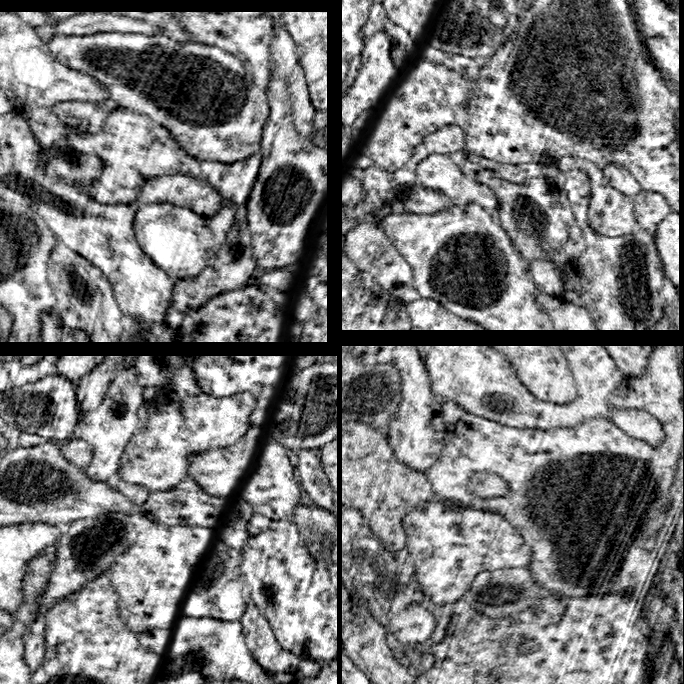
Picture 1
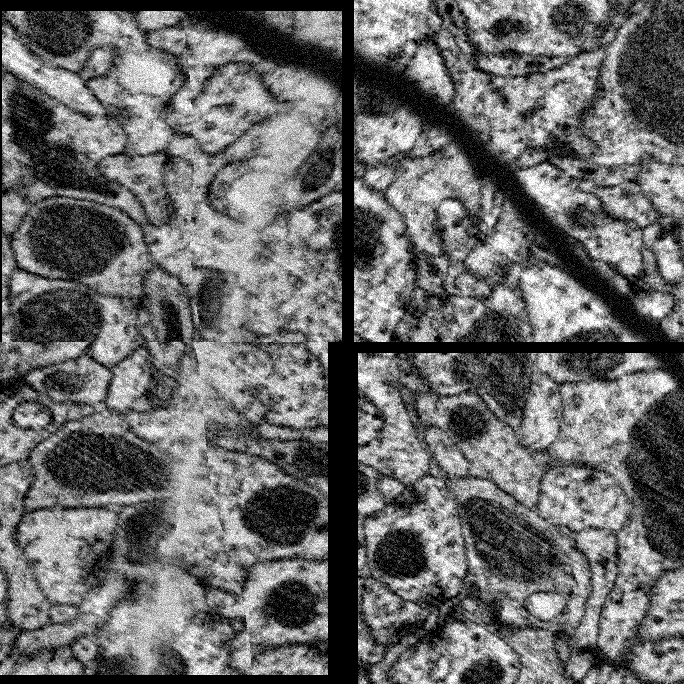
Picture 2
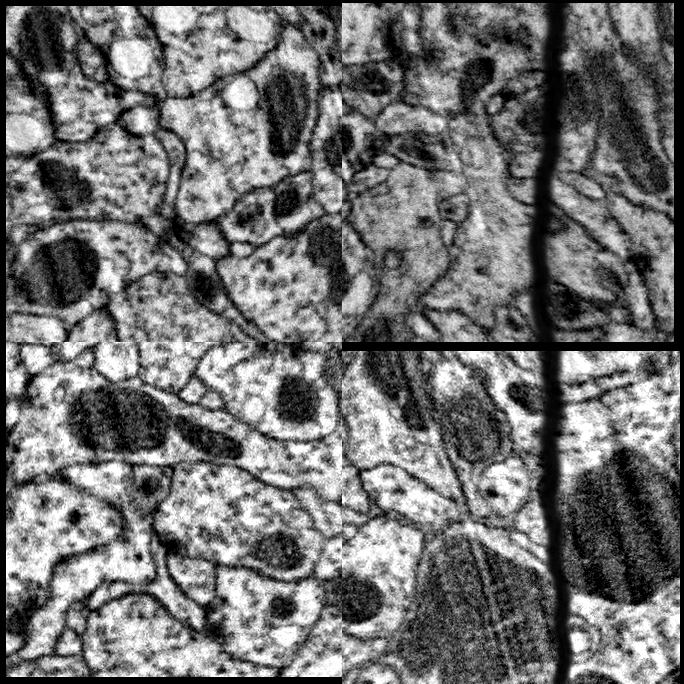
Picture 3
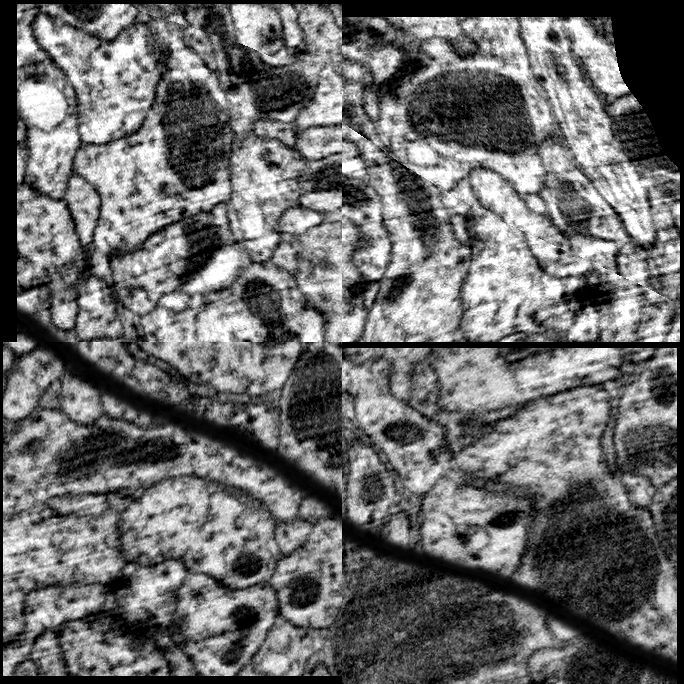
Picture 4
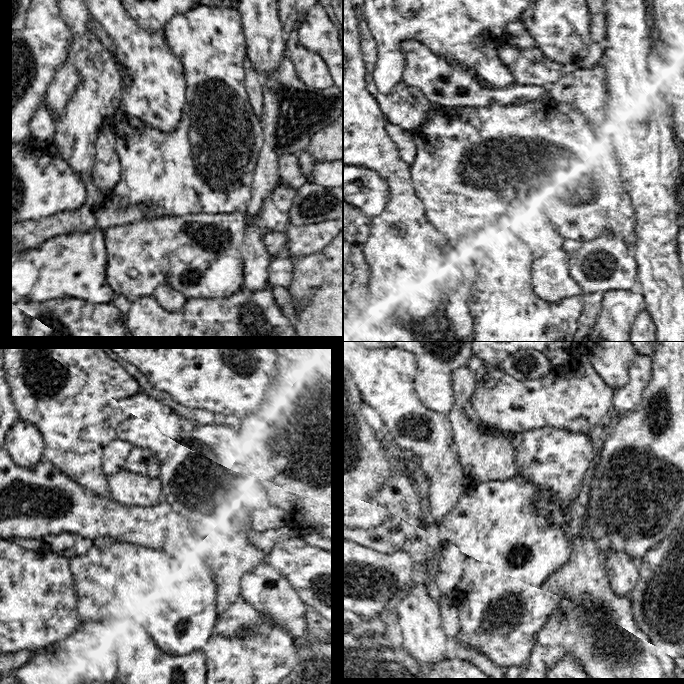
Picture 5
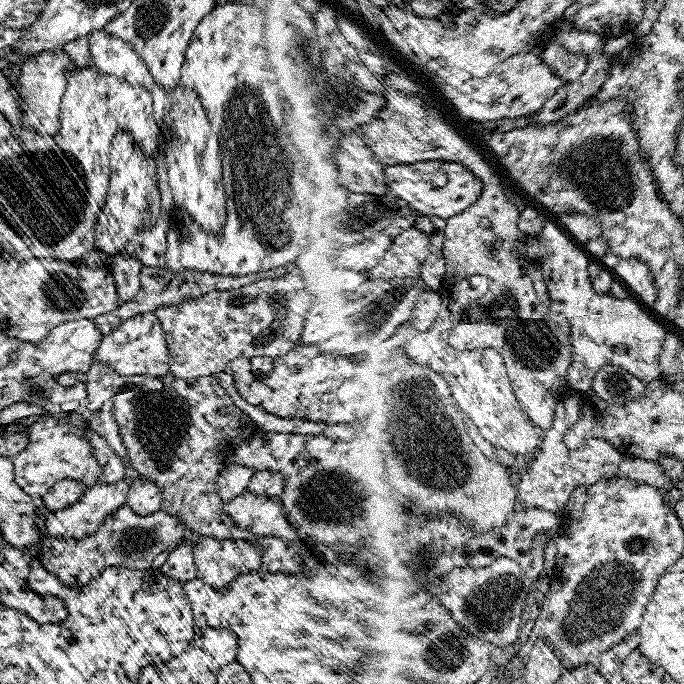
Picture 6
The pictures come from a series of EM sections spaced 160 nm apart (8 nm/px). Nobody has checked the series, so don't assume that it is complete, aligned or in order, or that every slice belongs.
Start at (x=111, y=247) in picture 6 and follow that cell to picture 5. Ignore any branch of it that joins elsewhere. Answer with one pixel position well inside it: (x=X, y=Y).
(x=67, y=81)

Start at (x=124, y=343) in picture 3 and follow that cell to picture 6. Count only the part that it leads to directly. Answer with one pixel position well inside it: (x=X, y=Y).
(x=144, y=496)

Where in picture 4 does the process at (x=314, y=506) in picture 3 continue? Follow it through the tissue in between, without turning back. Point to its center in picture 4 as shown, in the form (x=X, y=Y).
(x=291, y=536)

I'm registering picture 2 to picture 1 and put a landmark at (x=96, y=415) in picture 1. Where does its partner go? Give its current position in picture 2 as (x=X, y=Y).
(x=147, y=385)

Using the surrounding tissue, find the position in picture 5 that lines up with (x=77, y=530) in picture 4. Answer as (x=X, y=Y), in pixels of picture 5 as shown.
(x=20, y=576)

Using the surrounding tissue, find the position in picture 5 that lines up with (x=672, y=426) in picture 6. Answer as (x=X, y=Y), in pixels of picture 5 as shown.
(x=564, y=418)

